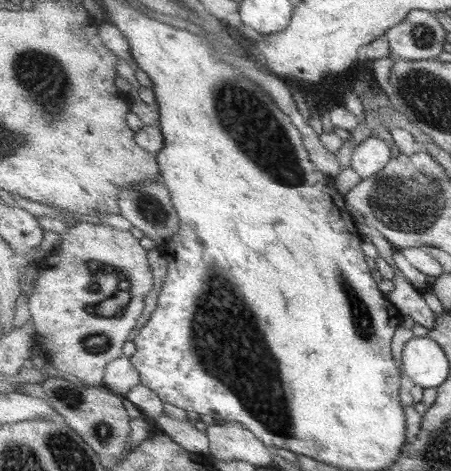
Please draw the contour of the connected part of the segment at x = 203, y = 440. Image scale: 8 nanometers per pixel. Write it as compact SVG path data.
M163 415L157 419L156 428L168 433L178 445L184 446L189 452L210 455L209 434L198 430L194 423L182 422L172 416Z

